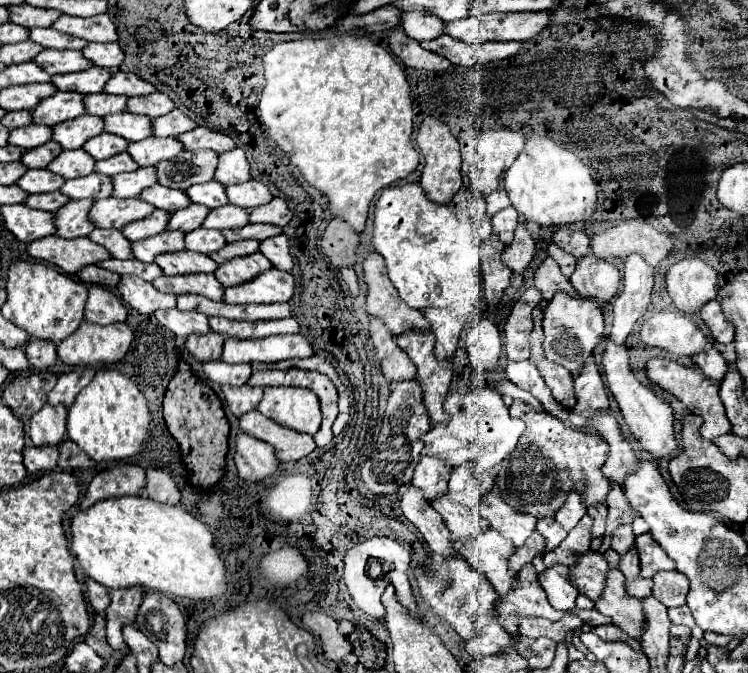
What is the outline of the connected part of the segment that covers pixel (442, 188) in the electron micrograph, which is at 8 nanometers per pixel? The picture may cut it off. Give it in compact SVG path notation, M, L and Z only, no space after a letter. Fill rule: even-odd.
M426 116L418 130L416 142L418 142L418 148L424 154L424 162L426 162L426 166L422 170L422 178L420 178L424 192L428 194L430 200L448 204L462 186L462 176L460 176L462 158L460 158L460 144L458 144L456 136L452 134L452 130L446 122L442 122L440 118L434 118L434 116Z

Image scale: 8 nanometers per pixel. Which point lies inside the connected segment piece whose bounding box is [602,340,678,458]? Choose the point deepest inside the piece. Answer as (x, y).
(649, 418)

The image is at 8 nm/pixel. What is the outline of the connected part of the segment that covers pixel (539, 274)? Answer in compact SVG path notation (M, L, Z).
M550 256L544 258L544 262L534 270L534 286L542 292L544 300L550 300L558 290L564 290L564 292L576 296L574 286L560 272L560 266Z

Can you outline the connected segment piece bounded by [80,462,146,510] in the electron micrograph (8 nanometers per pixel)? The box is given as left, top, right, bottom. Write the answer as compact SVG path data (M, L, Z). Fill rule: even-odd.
M118 462L112 468L100 470L88 484L86 498L80 504L80 510L90 508L94 502L108 496L134 496L144 488L144 468L130 462Z

